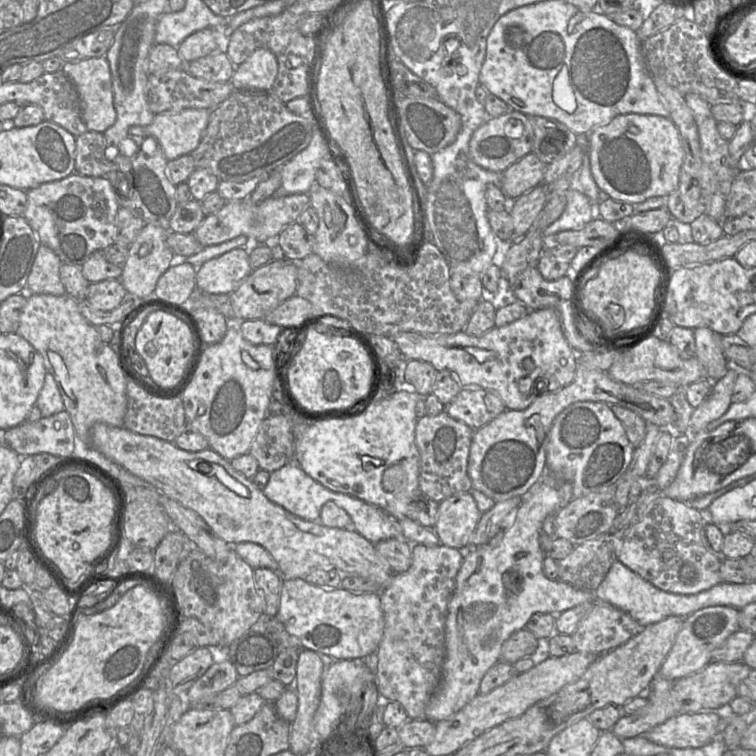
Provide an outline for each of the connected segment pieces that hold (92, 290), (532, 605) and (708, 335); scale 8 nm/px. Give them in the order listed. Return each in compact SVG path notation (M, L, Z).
M106 279L90 283L86 301L95 309L111 311L122 303L127 293L120 279Z
M546 471L540 481L521 497L524 497L524 500L509 529L505 529L488 544L468 548L463 553L464 560L456 576L455 589L448 604L445 621L445 659L441 669L441 681L425 709L425 719L433 723L449 718L478 695L482 678L501 660L503 643L513 633L525 629L532 615L558 615L582 603L595 600L593 592L577 589L561 580L549 580L543 573L545 557L539 545L543 521L573 500L572 484Z
M707 327L694 329L695 356L703 366L706 377L712 382L722 378L729 368L721 349L721 336Z

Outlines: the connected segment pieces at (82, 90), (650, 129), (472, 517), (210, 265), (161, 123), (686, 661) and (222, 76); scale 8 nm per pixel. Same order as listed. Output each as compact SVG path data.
M104 57L65 63L62 72L74 83L88 131L104 133L116 121L109 63Z
M623 114L589 133L588 155L599 189L614 200L633 205L652 197L667 197L678 188L685 151L678 128L670 118Z
M470 492L456 493L441 501L434 526L440 544L466 550L481 515Z
M234 248L196 268L197 292L230 294L253 271L248 248Z
M188 108L155 114L148 126L133 126L130 135L154 137L168 161L194 151L206 130L211 110Z
M713 606L685 617L672 649L658 671L658 676L676 681L706 667L712 661L713 652L740 629L739 610L741 609L729 606Z
M216 51L186 65L186 71L209 82L229 82L235 71L226 52Z

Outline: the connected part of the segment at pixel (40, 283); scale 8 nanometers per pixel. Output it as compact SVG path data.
M41 244L28 276L26 291L55 296L66 294L60 278L61 264L59 256L47 245Z

